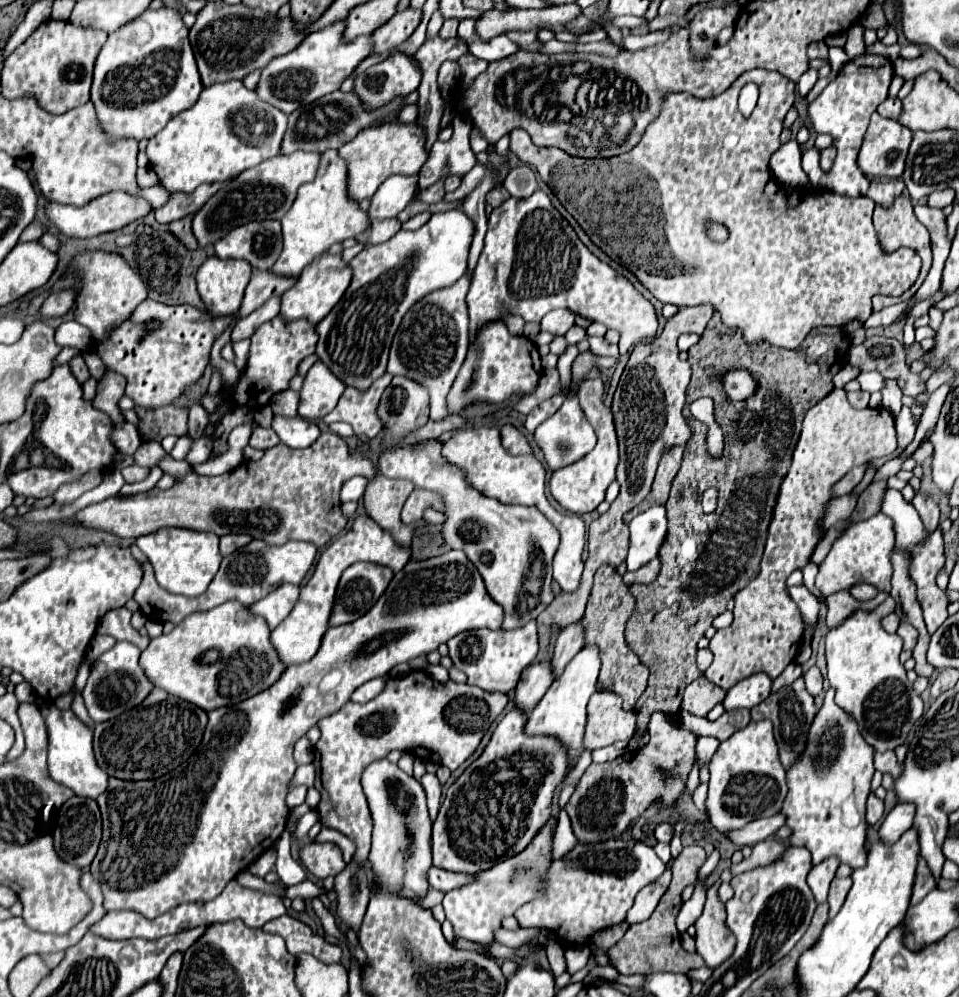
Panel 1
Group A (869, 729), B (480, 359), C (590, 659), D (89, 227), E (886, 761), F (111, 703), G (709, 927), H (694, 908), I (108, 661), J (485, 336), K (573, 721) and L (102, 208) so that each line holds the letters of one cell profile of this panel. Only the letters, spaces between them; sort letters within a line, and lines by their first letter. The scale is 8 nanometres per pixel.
A
B J
C K
D L
E
F I
G
H

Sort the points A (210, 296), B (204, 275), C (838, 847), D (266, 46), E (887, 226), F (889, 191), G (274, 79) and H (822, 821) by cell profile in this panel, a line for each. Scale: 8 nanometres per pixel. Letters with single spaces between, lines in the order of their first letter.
A B
C H
D
E
F
G

